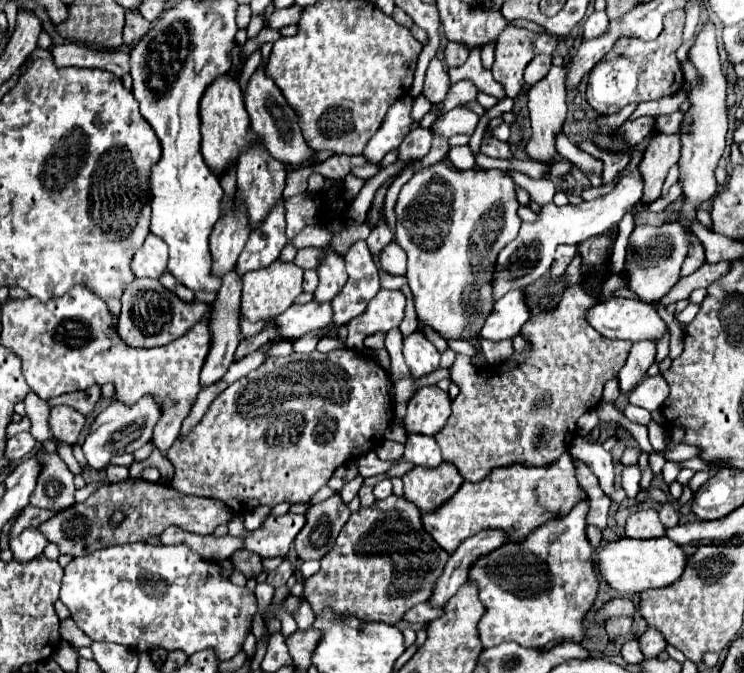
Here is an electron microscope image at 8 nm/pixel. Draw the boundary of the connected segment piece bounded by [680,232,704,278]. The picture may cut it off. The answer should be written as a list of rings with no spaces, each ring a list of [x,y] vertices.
[[[692,232],[692,246],[688,248],[688,256],[686,256],[686,260],[682,264],[682,270],[680,270],[682,272],[682,278],[688,276],[688,274],[692,274],[702,264],[704,264],[704,246],[698,240],[698,236]]]

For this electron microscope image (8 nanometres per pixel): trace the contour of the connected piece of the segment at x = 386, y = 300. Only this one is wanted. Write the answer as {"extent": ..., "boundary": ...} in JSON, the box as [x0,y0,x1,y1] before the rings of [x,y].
{"extent":[346,288,406,352],"boundary":[[[381,288],[370,301],[368,308],[346,324],[348,338],[346,346],[360,352],[364,348],[364,338],[374,332],[388,332],[400,326],[404,318],[406,297],[401,290]]]}

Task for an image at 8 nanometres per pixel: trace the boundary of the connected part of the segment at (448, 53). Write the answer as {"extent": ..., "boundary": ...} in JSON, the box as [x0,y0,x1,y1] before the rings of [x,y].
{"extent":[444,42,468,68],"boundary":[[[448,42],[446,50],[444,50],[444,60],[446,60],[446,66],[448,68],[456,68],[456,66],[462,66],[468,58],[468,50],[466,46],[458,44],[458,42]]]}

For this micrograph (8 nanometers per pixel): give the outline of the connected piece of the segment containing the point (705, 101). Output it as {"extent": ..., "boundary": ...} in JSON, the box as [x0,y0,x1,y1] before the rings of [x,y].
{"extent":[680,22,728,228],"boundary":[[[704,22],[698,30],[698,40],[694,48],[690,50],[688,58],[694,62],[698,74],[702,76],[702,84],[684,84],[684,92],[688,100],[692,102],[692,108],[686,112],[682,120],[682,156],[680,156],[680,188],[684,206],[680,210],[680,226],[692,228],[692,224],[698,220],[696,212],[706,202],[712,200],[718,192],[718,184],[714,178],[714,170],[718,166],[720,156],[726,148],[726,130],[728,130],[728,118],[726,118],[726,78],[720,70],[720,58],[716,50],[716,28],[712,22]]]}

